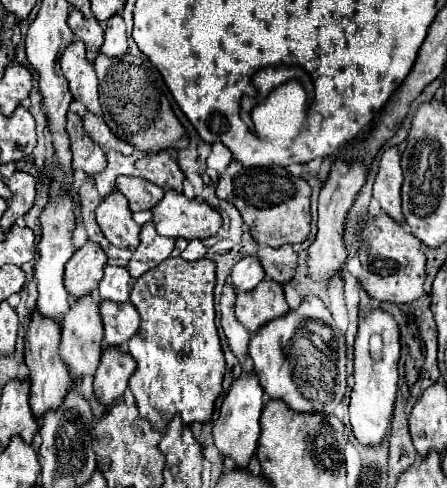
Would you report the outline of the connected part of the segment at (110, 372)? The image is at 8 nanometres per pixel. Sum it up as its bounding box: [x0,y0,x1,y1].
[95,347,137,405]

